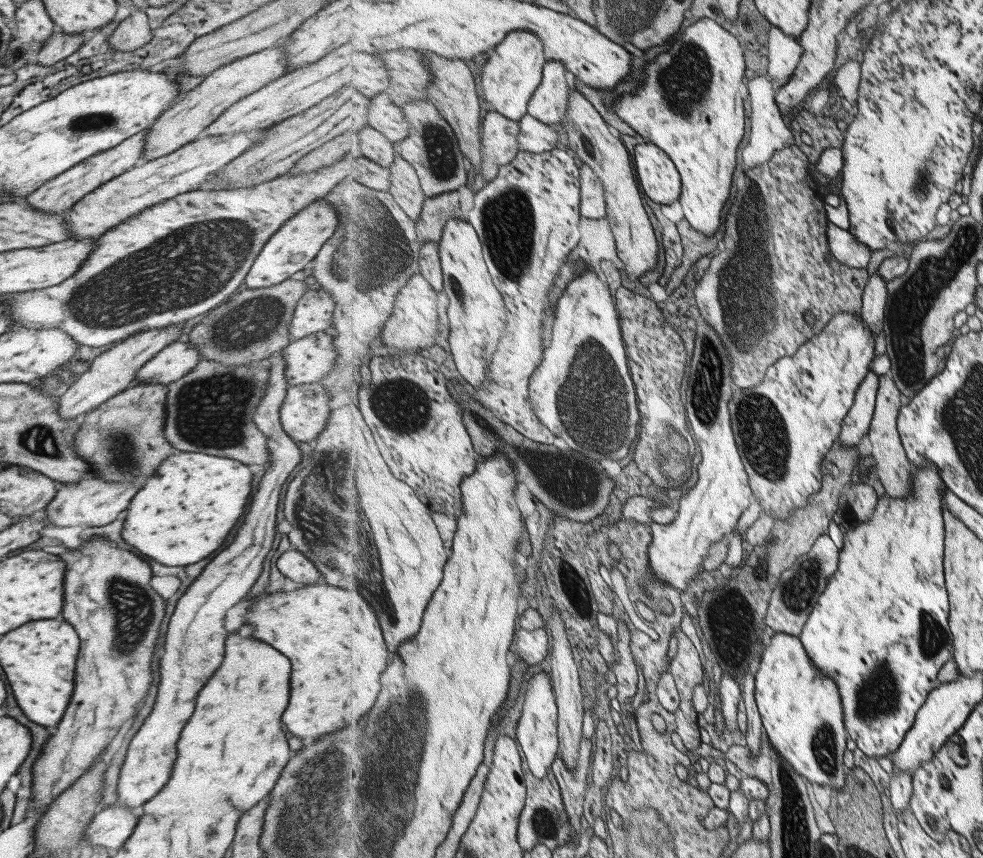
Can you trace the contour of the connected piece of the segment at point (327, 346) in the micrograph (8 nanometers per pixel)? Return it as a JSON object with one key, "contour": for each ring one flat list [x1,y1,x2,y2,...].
{"contour":[[327,332,290,341,281,350,286,383,293,386,320,383,335,366,336,352]]}

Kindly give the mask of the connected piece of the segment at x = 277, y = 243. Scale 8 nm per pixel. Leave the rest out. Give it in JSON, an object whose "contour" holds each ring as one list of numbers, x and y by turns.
{"contour":[[326,197,316,198,307,206,304,206,293,217,288,218,268,238,268,241,259,249,257,256,253,259,248,273,245,275,244,283,247,289,267,288,278,285,297,270,313,259,318,253,320,246,337,230,340,225,340,212,335,212]]}

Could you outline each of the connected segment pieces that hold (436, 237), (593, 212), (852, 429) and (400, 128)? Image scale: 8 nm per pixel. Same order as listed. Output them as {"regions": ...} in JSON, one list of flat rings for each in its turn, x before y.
{"regions":[[[451,191,433,198,428,197,421,218,415,220,418,240,422,244,429,241,441,242,446,222,452,218,463,218,460,212,461,196,459,196,459,192]],[[583,164,580,171,582,173,582,216,590,219,607,217,604,182,587,164]],[[870,370,869,375,863,379,863,384,859,386,855,394,855,404,845,416,841,426,838,442,843,446,856,447,863,440,863,436,869,435,871,420,876,409,880,378]],[[387,93,378,94,372,98,370,120,371,126,380,130,391,139,391,142,401,142,410,135,410,126,405,118,405,112,391,100]]]}

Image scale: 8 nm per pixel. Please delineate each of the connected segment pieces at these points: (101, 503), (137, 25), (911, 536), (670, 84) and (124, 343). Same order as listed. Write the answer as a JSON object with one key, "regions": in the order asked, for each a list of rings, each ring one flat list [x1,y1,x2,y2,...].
{"regions":[[[85,478,74,483,60,483,53,500,44,506,44,514,48,524,55,527,77,527,80,524,88,526,105,526,115,520,115,517,127,508,135,490,143,486,143,480,135,478,131,482,105,482,97,478]],[[133,9,127,18,118,22,114,32,108,36,108,44,117,52,131,52,147,44,152,37,147,21,143,11]],[[928,462,928,466,917,467,918,473,913,475,914,488,911,495,903,499,895,499,886,495,879,498,876,513,873,518,858,525,844,533,843,548,840,556,839,570,830,578,826,591,817,601,809,620,804,626,801,640,805,652,815,664,815,667,825,676,832,678,839,687,839,696,841,704,845,706,847,714,847,730,853,736,853,740,859,744,859,748,871,757,891,757,897,753,899,747,906,740,906,734,914,728,916,717,919,710,926,704,927,698,936,688,942,685,939,682,939,672,941,668,954,658,954,640,950,627,950,594,946,585,946,524,943,524,943,509,945,508,945,481,941,478,940,470]],[[687,10,685,12,685,27,683,27,682,35,678,36,678,39,674,39,675,35,671,40,675,40,670,49,665,52,660,52,654,58,657,58,655,62,651,62,645,70,645,84,641,82,639,90,635,93,627,93,625,96,619,97,615,102,607,105,607,108,612,108,630,127,640,134,646,141,650,141,656,144,659,148,662,148,667,154,670,155,671,160,674,162,682,176,682,197,679,202,684,208,685,216,687,219,699,232,703,234,715,234,719,230,719,226,723,224,723,208,727,204,727,200,731,198,731,188,733,188,733,178,735,178,735,168,737,168,737,150,739,150,739,144,741,140,745,138,745,128,747,128,747,117,745,114,745,102,743,102,743,97,740,93,740,88,742,84,745,84,744,77,745,70,747,70,747,60,745,60,745,52,741,48,741,42,737,40,737,36,733,36,729,30,725,30,721,24,713,22,711,18,702,18,697,22,694,20,691,12]],[[182,324,169,325,162,329,141,331,124,338,119,343,114,343,105,352,96,356,88,370,79,375,57,399,56,411,60,418,74,418,102,404,123,392,133,384,135,372,141,368,152,356,155,356,162,348,177,340,181,333]]]}

